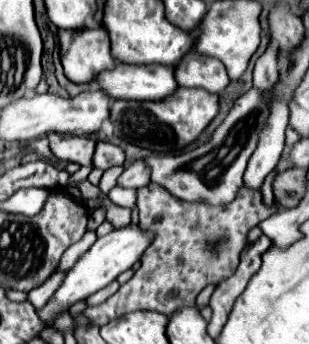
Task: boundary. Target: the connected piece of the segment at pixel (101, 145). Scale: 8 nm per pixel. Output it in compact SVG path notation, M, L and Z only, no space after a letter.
M98 141L96 151L94 151L94 167L106 171L114 165L124 165L124 151L118 145Z

